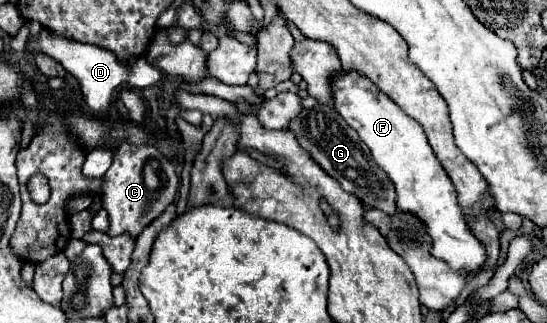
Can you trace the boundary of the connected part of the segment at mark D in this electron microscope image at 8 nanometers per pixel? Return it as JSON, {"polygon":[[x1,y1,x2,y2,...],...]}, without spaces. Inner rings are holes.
{"polygon":[[45,28,37,36,27,38,25,50,31,52,31,54,45,54,49,58,55,58,71,76,75,76,79,80,79,86,83,88,81,92,83,92,85,104,97,116,105,116,109,112,111,98,113,98,117,86,127,82,133,88,147,88,147,86,153,86,157,82,163,82,165,76,167,76,167,74,163,74,163,70,149,64,145,56,135,58,135,62,121,62,111,50,105,50,105,48,93,46,93,44,73,42,73,40,61,38,61,36,49,32]]}

